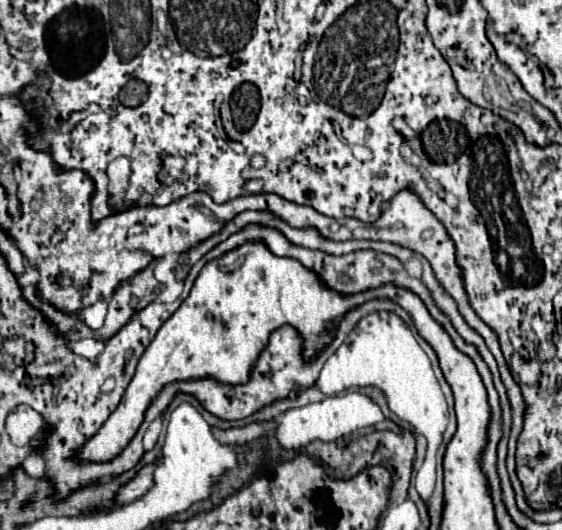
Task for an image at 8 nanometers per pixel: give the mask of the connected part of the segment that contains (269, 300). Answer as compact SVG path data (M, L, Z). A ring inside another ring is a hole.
M262 242L244 244L224 254L222 258L208 262L202 268L200 276L196 278L190 296L162 324L154 340L140 356L136 374L128 384L118 408L110 414L110 418L102 424L102 428L78 450L76 458L80 462L112 462L138 432L140 424L144 422L144 412L148 410L156 394L160 394L160 390L170 382L214 378L220 384L234 384L234 386L246 384L256 366L258 356L268 344L270 334L276 330L276 326L272 326L272 318L304 318L304 302L328 302L328 294L334 294L334 290L324 288L316 278L316 274L306 270L294 258L274 256Z

